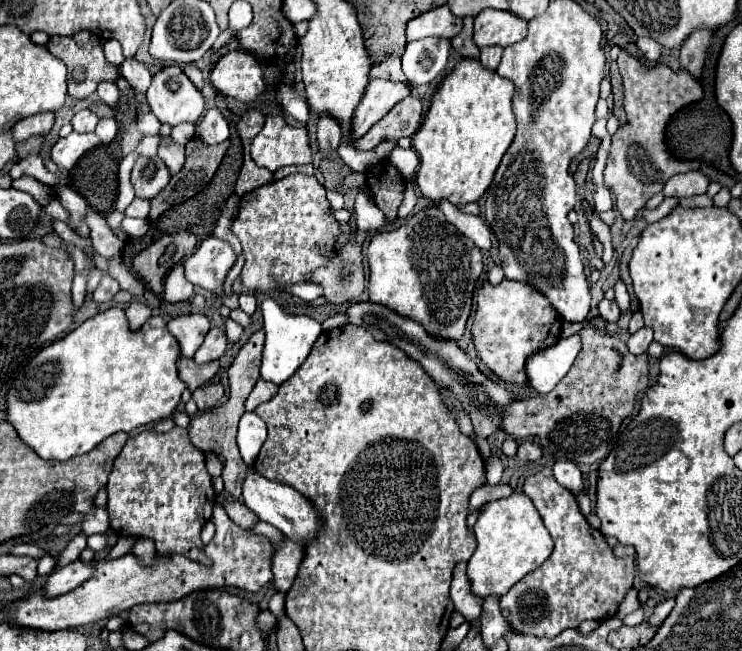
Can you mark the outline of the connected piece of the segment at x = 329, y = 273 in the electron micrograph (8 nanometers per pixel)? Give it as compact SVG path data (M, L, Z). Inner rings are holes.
M358 233L354 241L336 249L334 261L320 267L308 279L324 287L324 297L328 303L354 301L364 291L364 271L362 271L362 241L366 233Z

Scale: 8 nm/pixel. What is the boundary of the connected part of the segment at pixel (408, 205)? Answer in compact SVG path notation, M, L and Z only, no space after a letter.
M407 182L404 190L404 199L398 211L398 219L406 219L413 214L413 209L417 203L417 196L414 195L413 184Z

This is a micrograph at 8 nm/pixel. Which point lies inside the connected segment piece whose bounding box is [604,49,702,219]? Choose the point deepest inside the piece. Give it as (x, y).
(639, 164)

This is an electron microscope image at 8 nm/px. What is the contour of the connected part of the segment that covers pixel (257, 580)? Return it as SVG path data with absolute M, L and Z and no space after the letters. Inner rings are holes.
M220 505L214 507L212 523L216 525L216 535L208 545L204 545L204 555L212 561L212 565L202 565L184 555L154 555L150 565L140 563L140 559L132 553L118 559L98 559L96 573L90 581L84 581L74 591L56 599L44 599L42 591L38 591L24 601L16 601L12 605L14 617L8 621L42 631L60 631L106 621L108 617L140 603L170 603L196 589L234 585L246 591L260 591L266 583L270 583L274 547L266 541L266 537L252 535L250 531L234 525Z

